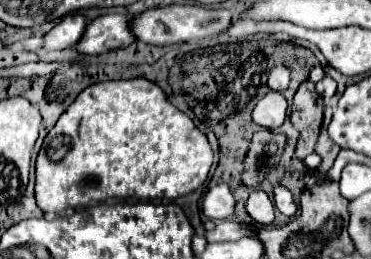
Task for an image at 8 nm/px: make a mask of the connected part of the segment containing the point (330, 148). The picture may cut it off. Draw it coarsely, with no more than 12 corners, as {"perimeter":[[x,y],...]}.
{"perimeter":[[330,111],[324,115],[315,152],[319,174],[328,172],[341,150],[326,133]]}

